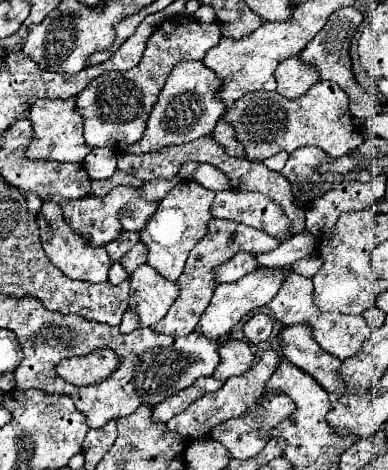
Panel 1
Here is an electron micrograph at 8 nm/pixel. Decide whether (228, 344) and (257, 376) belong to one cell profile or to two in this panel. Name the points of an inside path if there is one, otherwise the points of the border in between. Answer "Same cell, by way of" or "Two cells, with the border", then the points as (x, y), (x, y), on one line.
Two cells, with the border (224, 382), (230, 377), (243, 375), (248, 369), (253, 367), (256, 360)

